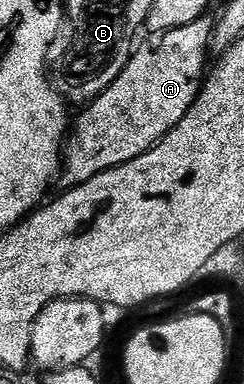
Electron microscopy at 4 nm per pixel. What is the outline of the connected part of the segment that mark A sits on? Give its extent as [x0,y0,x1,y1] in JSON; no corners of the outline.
[62,16,216,187]

